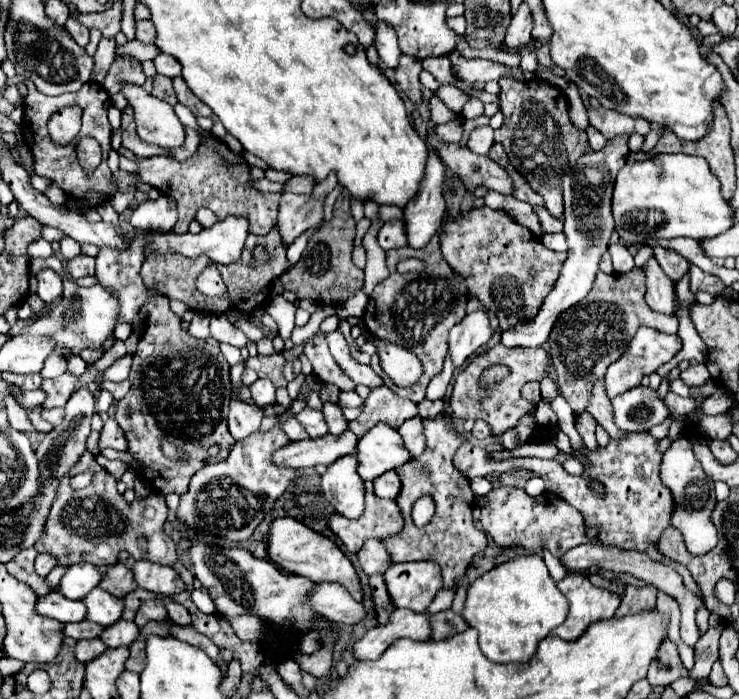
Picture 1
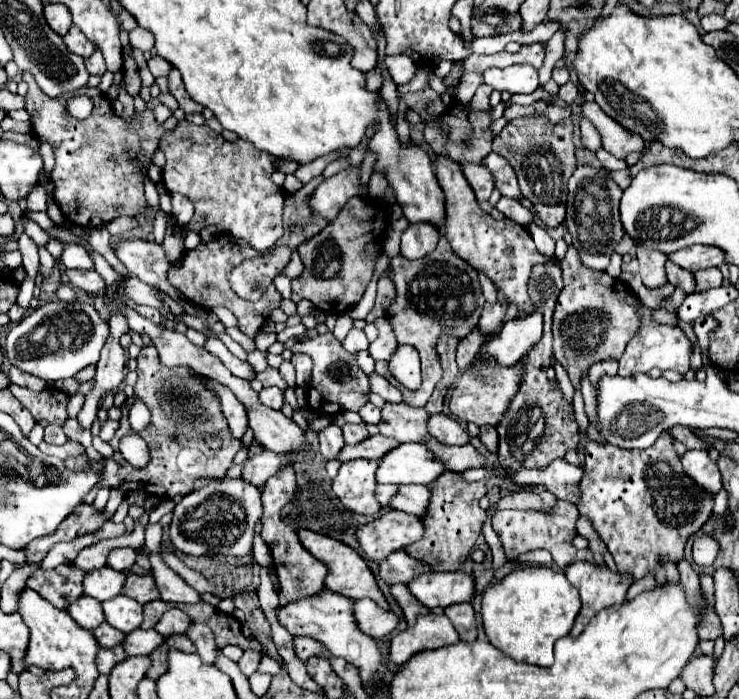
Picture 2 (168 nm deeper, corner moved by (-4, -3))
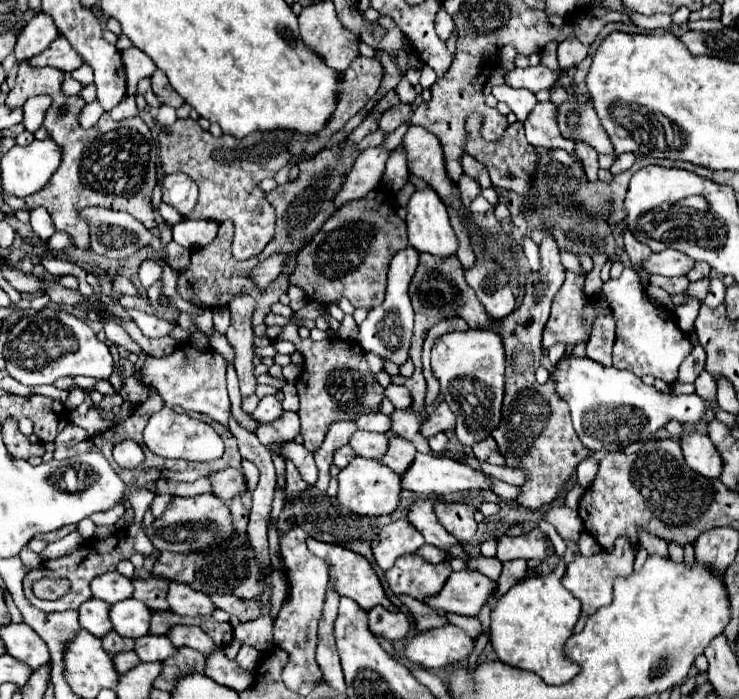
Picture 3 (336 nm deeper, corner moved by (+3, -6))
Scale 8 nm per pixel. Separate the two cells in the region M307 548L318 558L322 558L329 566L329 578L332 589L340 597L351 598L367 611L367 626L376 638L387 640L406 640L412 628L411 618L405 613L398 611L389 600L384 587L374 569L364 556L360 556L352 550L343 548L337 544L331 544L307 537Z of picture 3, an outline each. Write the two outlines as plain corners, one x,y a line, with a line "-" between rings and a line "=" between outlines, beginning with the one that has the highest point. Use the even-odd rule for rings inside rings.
307,537
306,545
314,556
322,558
323,561
327,562
330,584
337,595
353,599
355,603
359,604
366,611
375,605
383,606
388,612
396,613
398,611
398,608
387,597
384,591
385,586
382,585
371,564
369,564
364,556
343,548
343,546
319,541
310,537
=
375,605
367,611
367,626
376,638
406,640
412,628
411,618
400,611
388,612
383,606

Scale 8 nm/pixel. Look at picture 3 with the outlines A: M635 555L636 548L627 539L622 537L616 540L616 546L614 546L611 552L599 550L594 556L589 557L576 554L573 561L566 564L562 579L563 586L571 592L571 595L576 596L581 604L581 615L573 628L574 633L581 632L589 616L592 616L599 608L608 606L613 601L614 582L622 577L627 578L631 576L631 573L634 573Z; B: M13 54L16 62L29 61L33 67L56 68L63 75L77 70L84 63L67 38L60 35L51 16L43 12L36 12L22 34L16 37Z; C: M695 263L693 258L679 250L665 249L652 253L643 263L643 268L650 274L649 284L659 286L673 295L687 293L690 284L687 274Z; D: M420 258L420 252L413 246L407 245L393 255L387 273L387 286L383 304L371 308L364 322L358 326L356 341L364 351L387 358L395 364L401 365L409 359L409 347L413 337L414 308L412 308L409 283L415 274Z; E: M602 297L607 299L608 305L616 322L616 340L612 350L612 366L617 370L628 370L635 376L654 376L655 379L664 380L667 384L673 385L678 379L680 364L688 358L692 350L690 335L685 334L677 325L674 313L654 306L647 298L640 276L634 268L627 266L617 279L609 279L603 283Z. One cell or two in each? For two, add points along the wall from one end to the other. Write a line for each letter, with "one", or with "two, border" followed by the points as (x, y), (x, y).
A: one
B: two, border (59, 34), (41, 52), (27, 60)
C: two, border (650, 275), (668, 276), (686, 275)
D: one
E: one

